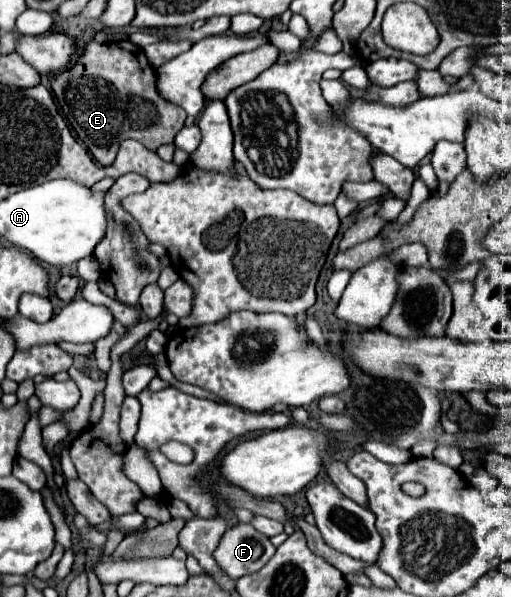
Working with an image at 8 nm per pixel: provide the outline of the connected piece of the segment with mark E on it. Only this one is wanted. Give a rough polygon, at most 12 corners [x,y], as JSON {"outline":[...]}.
{"outline":[[87,42],[51,90],[109,166],[155,152],[187,118],[133,42]]}

